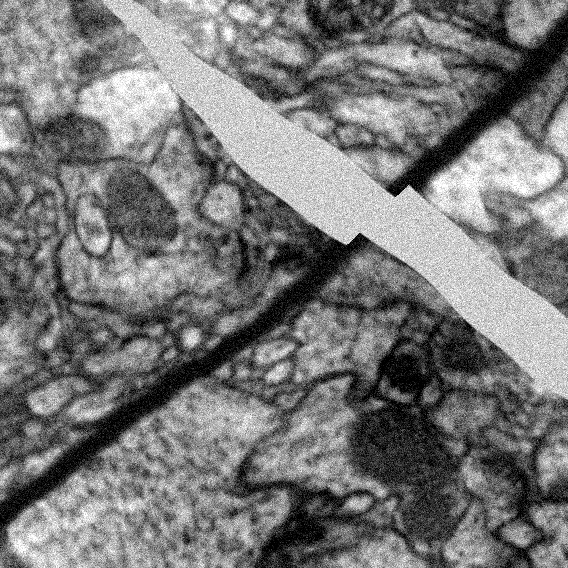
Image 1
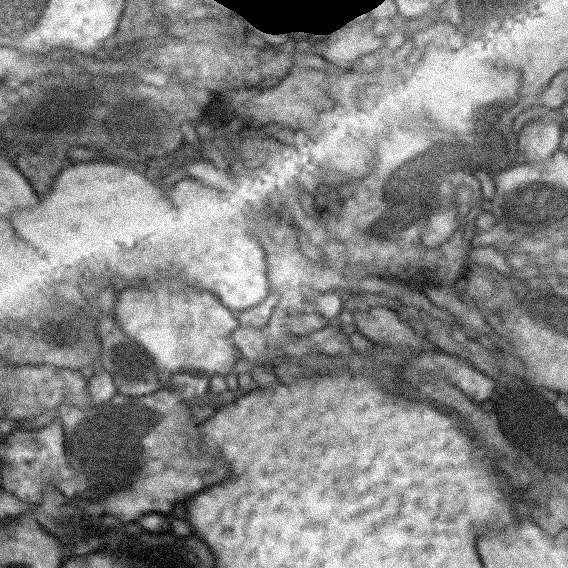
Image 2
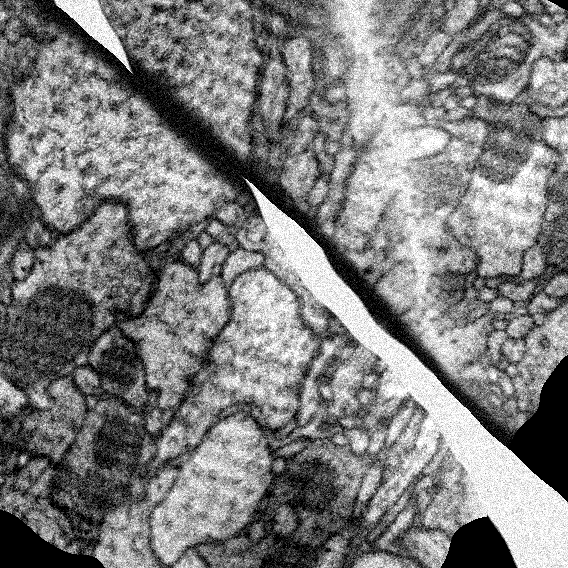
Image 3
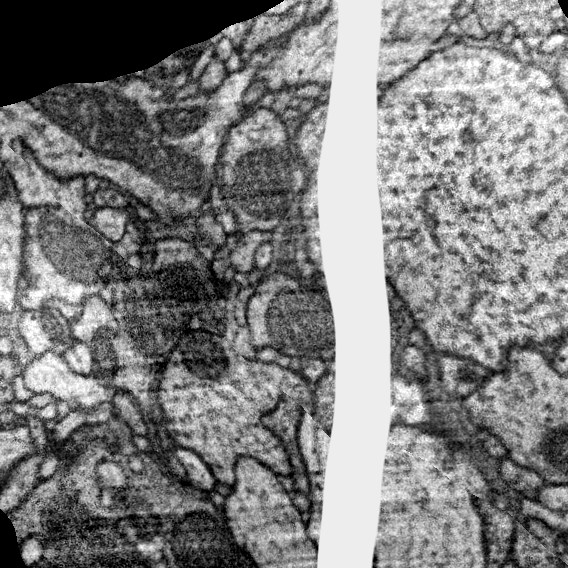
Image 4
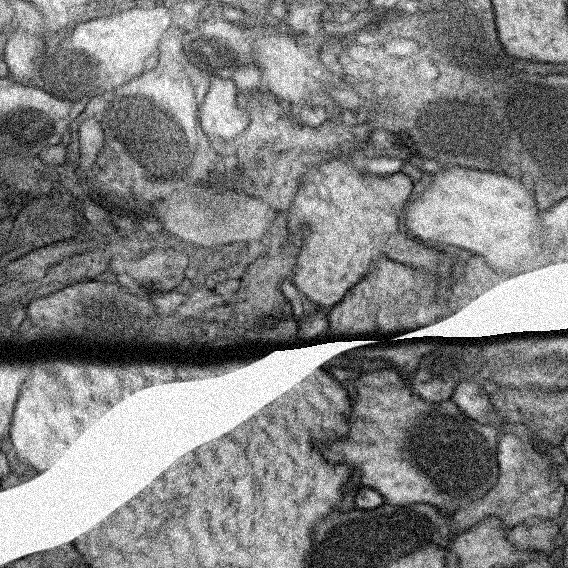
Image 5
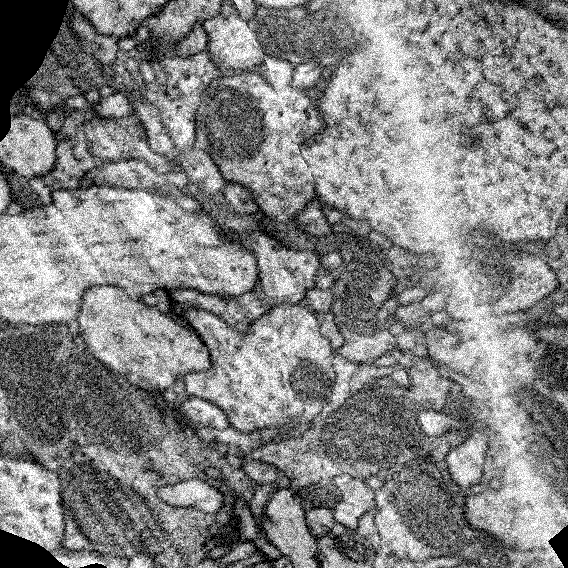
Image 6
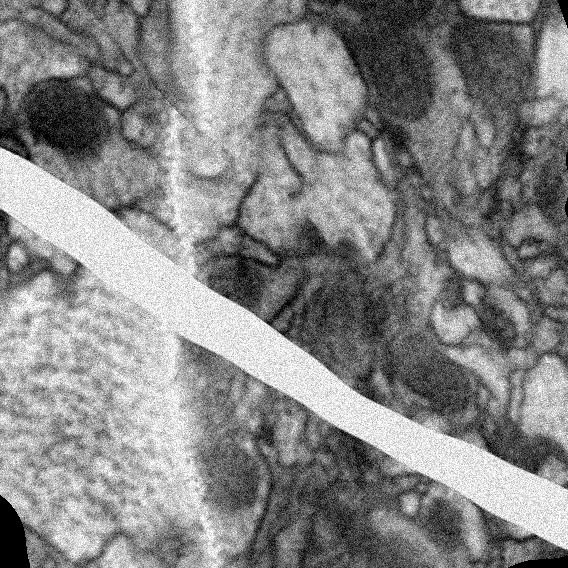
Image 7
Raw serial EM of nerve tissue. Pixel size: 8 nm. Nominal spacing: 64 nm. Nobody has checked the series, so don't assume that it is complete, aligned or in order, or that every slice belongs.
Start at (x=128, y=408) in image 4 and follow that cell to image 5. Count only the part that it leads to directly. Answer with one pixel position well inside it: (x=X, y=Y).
(x=317, y=116)

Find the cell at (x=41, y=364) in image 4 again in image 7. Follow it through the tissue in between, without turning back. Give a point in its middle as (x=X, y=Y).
(x=476, y=255)

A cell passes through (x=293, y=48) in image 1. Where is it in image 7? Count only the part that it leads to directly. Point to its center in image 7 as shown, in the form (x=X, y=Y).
(x=557, y=284)

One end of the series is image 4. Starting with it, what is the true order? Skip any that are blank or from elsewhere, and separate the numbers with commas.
4, 6, 7, 5, 2, 3, 1

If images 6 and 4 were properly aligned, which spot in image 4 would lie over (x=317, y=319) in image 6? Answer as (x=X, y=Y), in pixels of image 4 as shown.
(x=296, y=374)

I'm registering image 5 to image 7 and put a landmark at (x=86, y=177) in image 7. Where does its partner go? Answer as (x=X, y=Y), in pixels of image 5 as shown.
(x=389, y=447)

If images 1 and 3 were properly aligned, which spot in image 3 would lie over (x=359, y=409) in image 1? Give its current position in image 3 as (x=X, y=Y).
(x=104, y=302)

